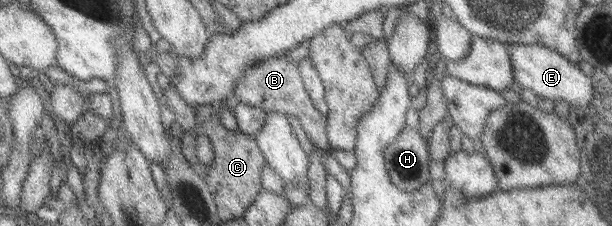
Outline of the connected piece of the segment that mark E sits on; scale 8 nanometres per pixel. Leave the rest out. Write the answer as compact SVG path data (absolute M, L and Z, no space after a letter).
M506 44L514 80L524 90L534 92L541 100L562 100L570 106L586 106L593 99L593 80L578 64L541 44Z

